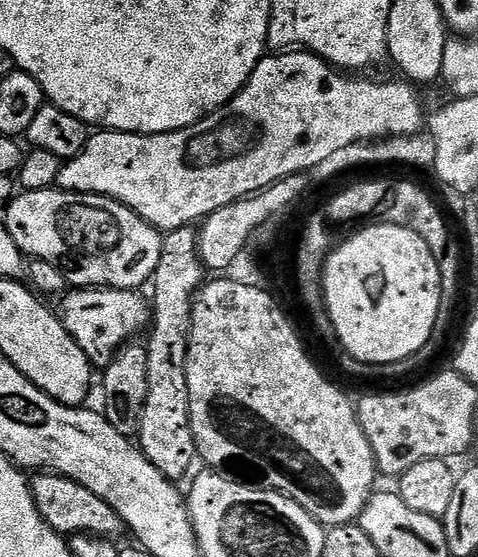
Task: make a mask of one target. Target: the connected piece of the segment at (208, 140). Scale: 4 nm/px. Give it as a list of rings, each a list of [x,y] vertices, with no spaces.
[[[285,50],[280,54],[266,54],[255,66],[251,78],[240,94],[229,104],[225,104],[217,112],[210,116],[204,116],[197,124],[189,128],[181,128],[178,132],[151,132],[142,134],[139,132],[111,132],[108,130],[97,130],[90,135],[85,151],[80,152],[74,160],[64,161],[59,170],[59,178],[56,187],[63,192],[92,192],[94,196],[108,196],[110,200],[118,200],[123,206],[127,206],[136,214],[141,216],[154,228],[162,233],[169,233],[176,228],[187,228],[204,221],[215,210],[227,206],[236,200],[243,200],[255,192],[262,192],[264,188],[270,188],[277,180],[288,176],[308,173],[316,170],[319,162],[331,158],[335,150],[343,150],[352,144],[362,142],[380,142],[386,138],[395,136],[416,136],[426,127],[427,112],[421,109],[421,100],[417,97],[418,89],[404,79],[397,80],[368,80],[365,74],[350,74],[348,71],[335,68],[328,64],[322,56],[304,50]]]

